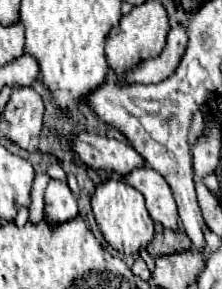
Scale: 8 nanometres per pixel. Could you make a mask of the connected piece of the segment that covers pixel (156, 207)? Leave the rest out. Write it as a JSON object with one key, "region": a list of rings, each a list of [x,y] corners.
{"region":[[[140,167],[122,179],[144,195],[146,209],[156,223],[162,223],[166,229],[178,227],[178,211],[172,191],[160,173],[150,167]]]}

